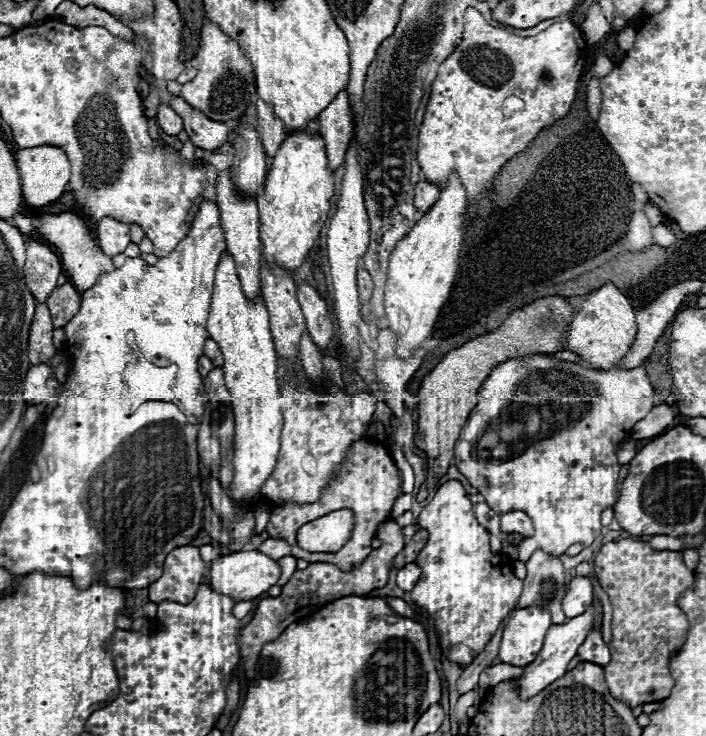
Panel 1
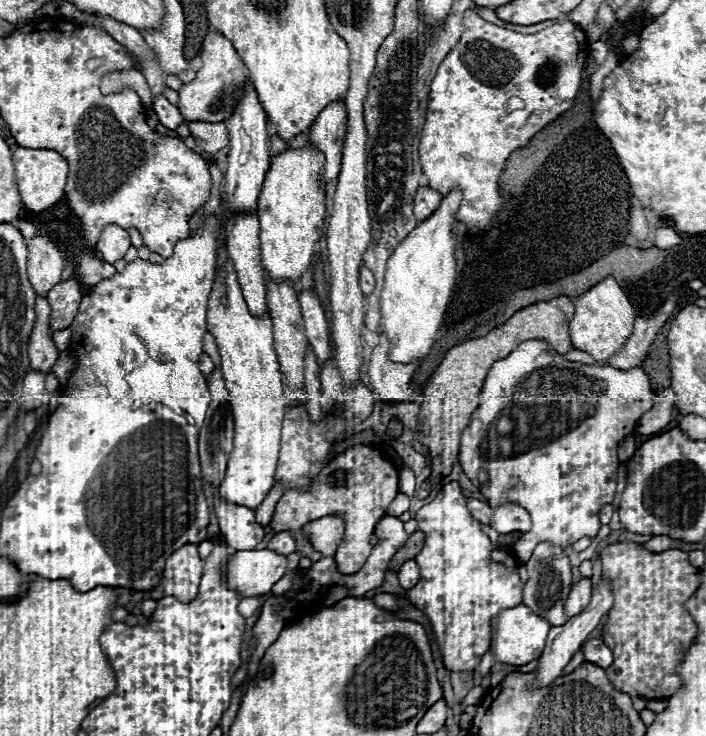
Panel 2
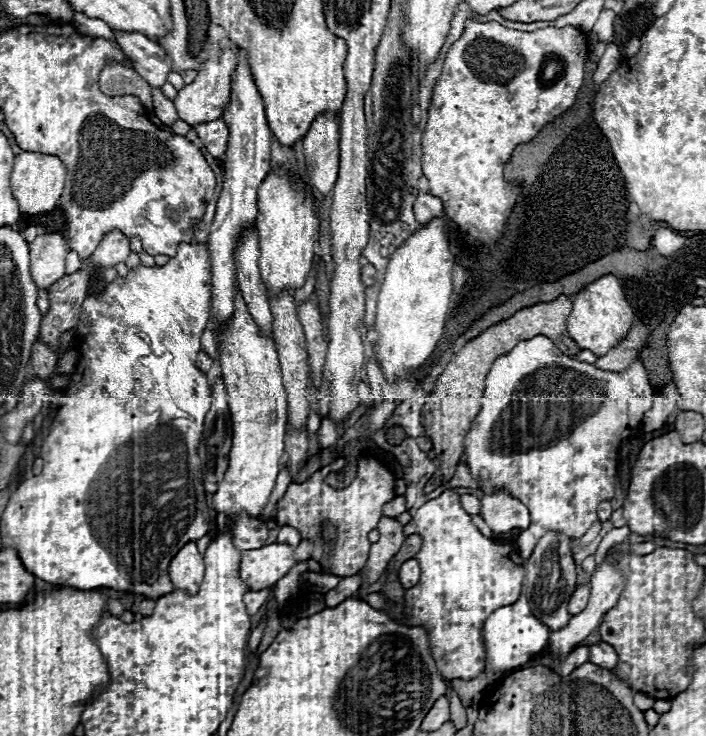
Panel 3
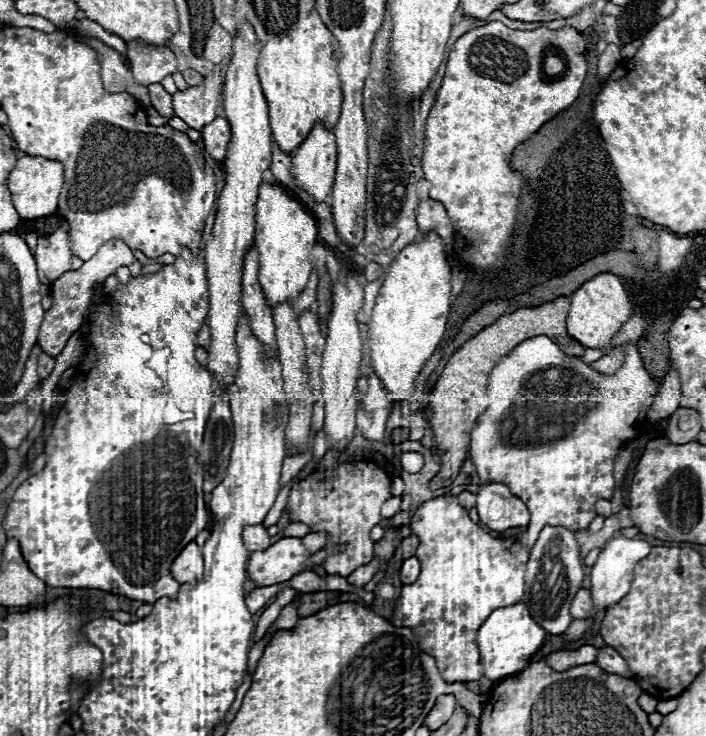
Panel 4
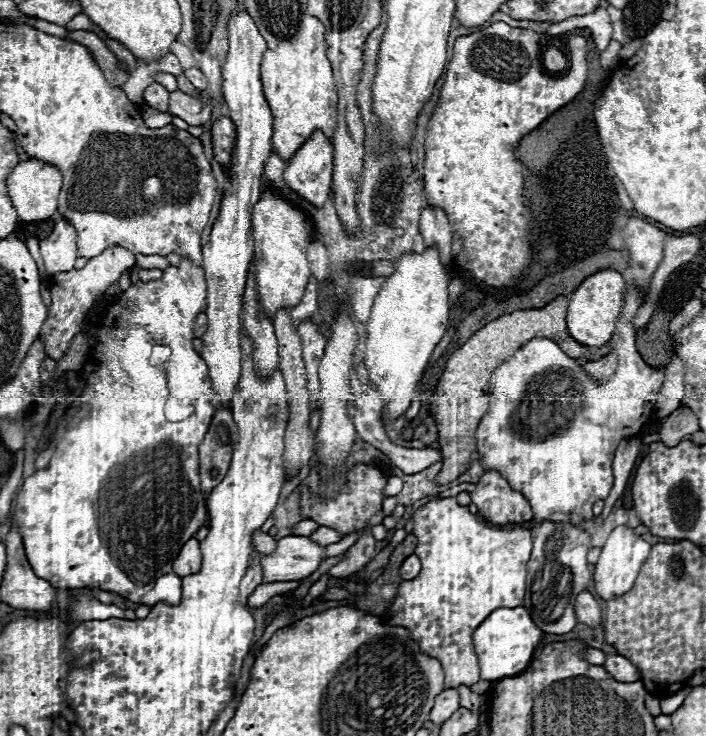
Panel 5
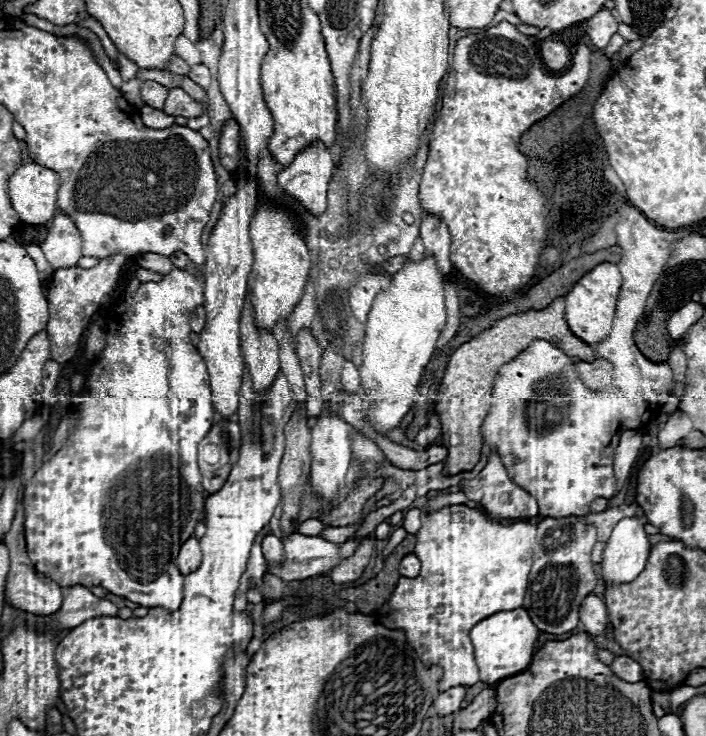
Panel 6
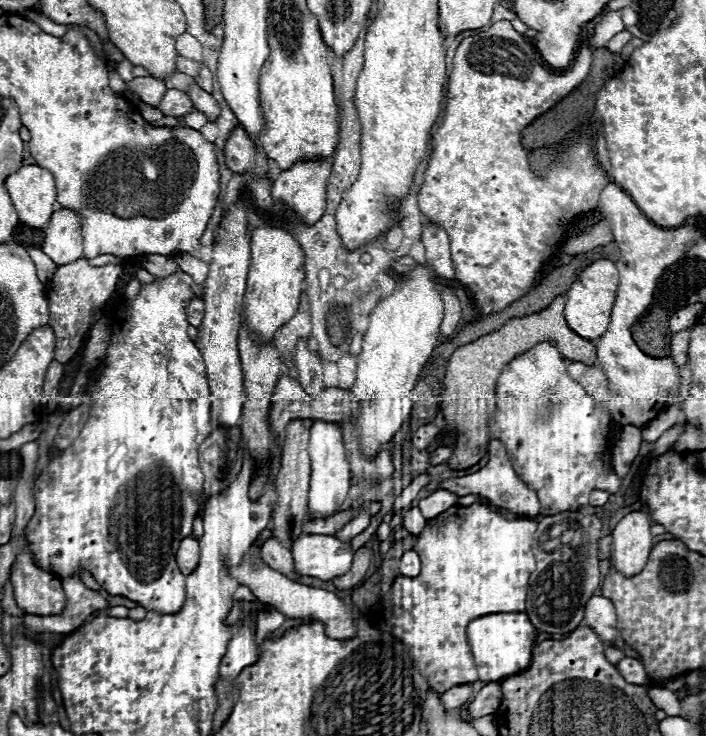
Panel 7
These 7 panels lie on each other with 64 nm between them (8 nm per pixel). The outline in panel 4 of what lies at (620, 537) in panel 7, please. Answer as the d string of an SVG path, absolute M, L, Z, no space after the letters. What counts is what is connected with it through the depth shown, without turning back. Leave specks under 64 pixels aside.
M614 536L606 542L606 546L602 548L596 564L592 566L592 602L596 612L604 610L612 604L616 604L620 598L624 598L632 586L632 576L634 576L634 566L638 560L646 558L650 554L650 544L644 540L634 540L634 538L626 538L626 536Z

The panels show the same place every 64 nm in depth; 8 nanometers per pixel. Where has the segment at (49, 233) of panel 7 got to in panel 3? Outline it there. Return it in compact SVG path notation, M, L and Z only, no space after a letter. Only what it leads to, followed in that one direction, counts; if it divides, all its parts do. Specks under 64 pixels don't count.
M60 232L42 234L30 244L32 278L38 288L48 288L66 272L66 240Z

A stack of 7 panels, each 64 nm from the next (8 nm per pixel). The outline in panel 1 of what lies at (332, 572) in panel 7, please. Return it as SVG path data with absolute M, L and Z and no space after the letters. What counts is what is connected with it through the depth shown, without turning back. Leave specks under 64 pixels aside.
M258 550L232 552L232 554L222 556L222 558L212 562L206 578L208 578L208 584L216 592L232 596L236 602L240 602L240 600L258 598L260 594L268 592L268 588L272 588L278 582L278 578L280 578L280 566L278 566L276 560L272 560L270 556L266 556L266 554L258 552Z

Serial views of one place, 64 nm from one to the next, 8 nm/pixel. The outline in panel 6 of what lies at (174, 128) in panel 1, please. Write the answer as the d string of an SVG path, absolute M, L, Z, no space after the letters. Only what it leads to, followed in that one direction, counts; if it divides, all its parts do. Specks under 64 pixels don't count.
M146 80L146 82L142 82L140 94L142 94L142 100L148 106L162 110L164 108L164 98L168 94L168 88L162 86L162 84L158 84L158 82L154 82L154 80Z

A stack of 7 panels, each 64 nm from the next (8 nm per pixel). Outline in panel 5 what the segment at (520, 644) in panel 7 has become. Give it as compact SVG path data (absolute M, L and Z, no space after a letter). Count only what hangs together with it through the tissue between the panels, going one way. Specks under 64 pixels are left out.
M524 606L494 610L474 630L474 648L480 664L480 678L496 682L496 680L520 674L530 664L540 638L542 638L542 630L532 622Z

